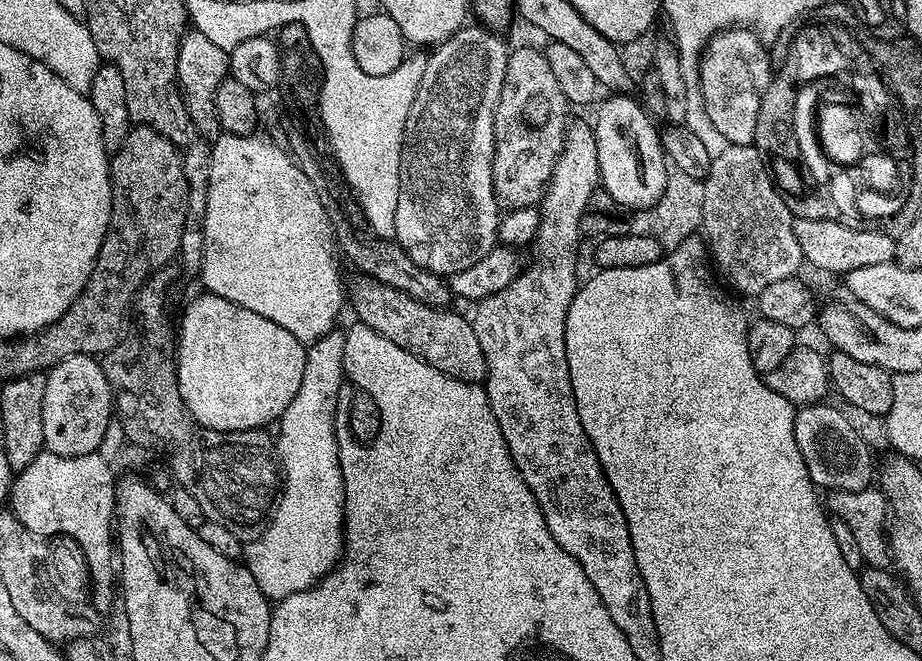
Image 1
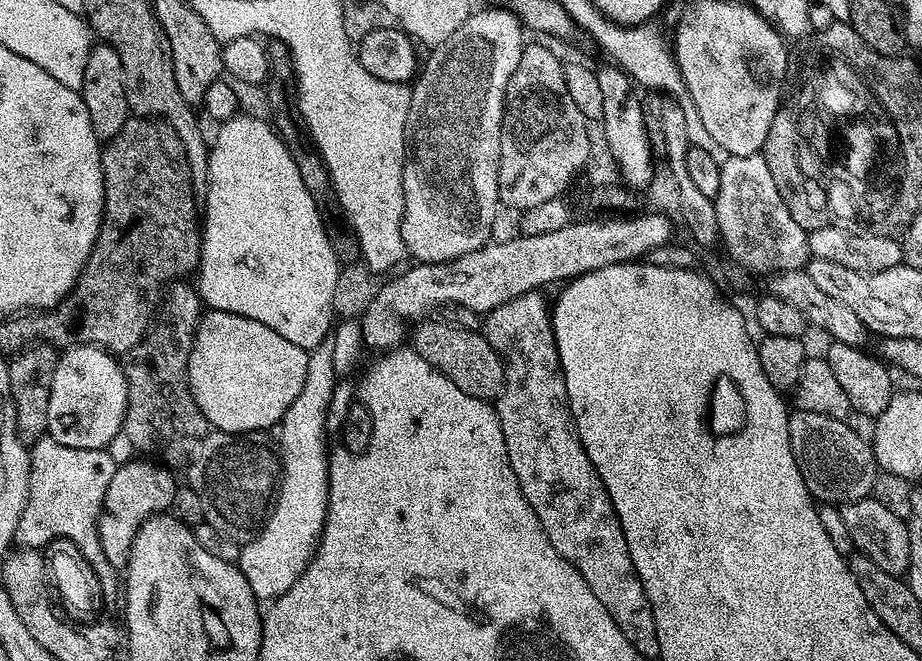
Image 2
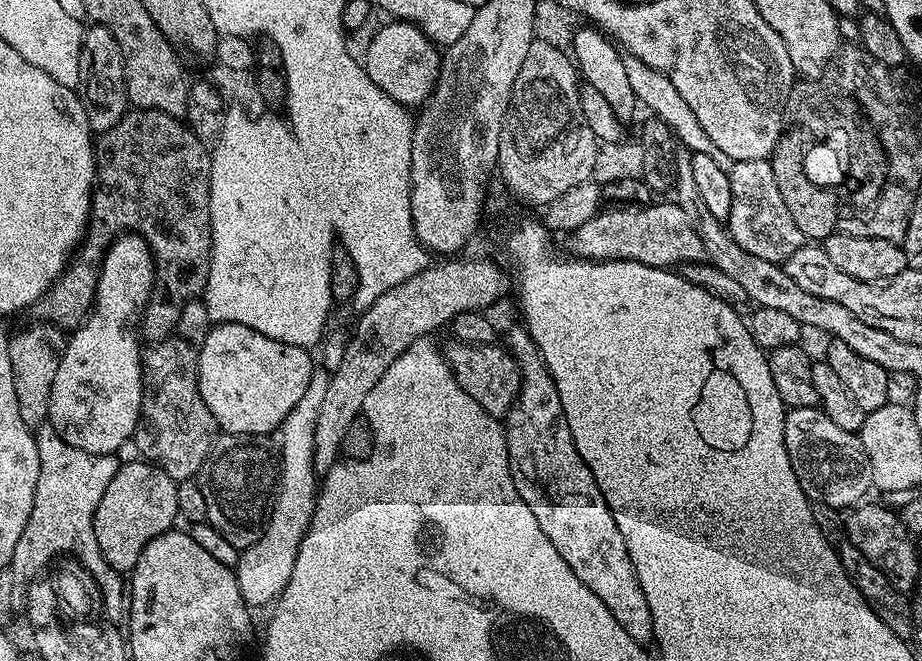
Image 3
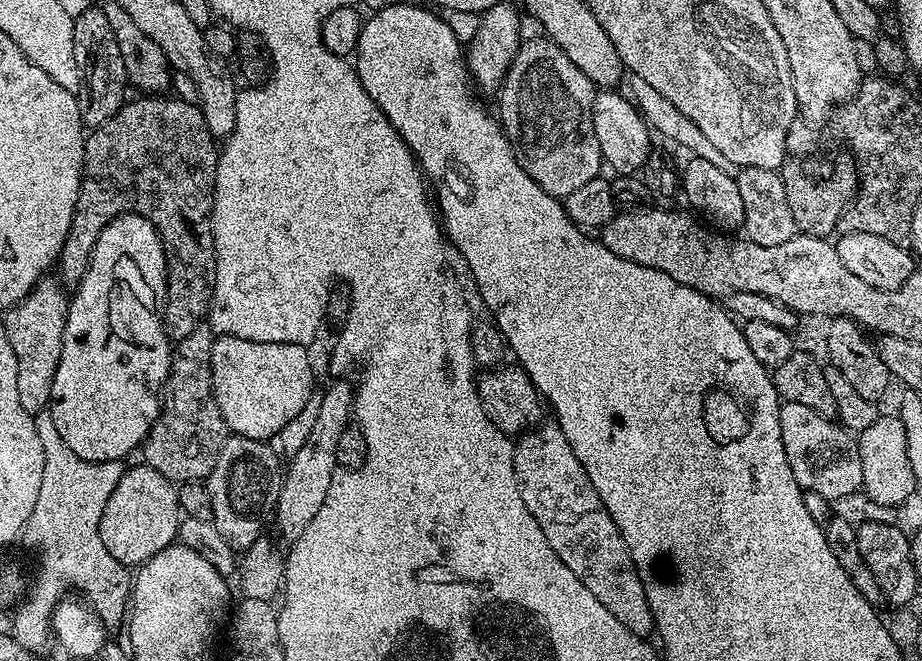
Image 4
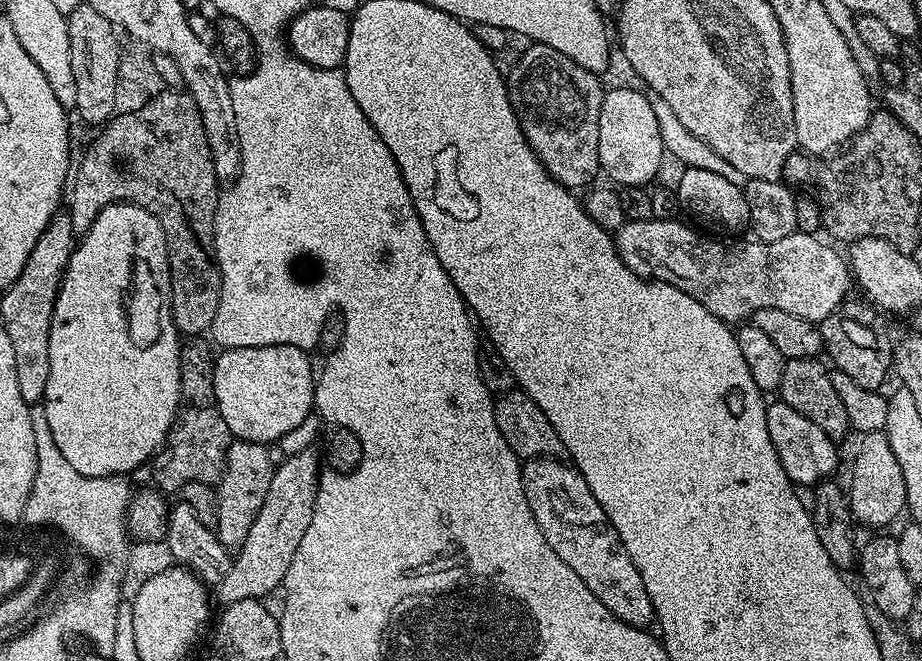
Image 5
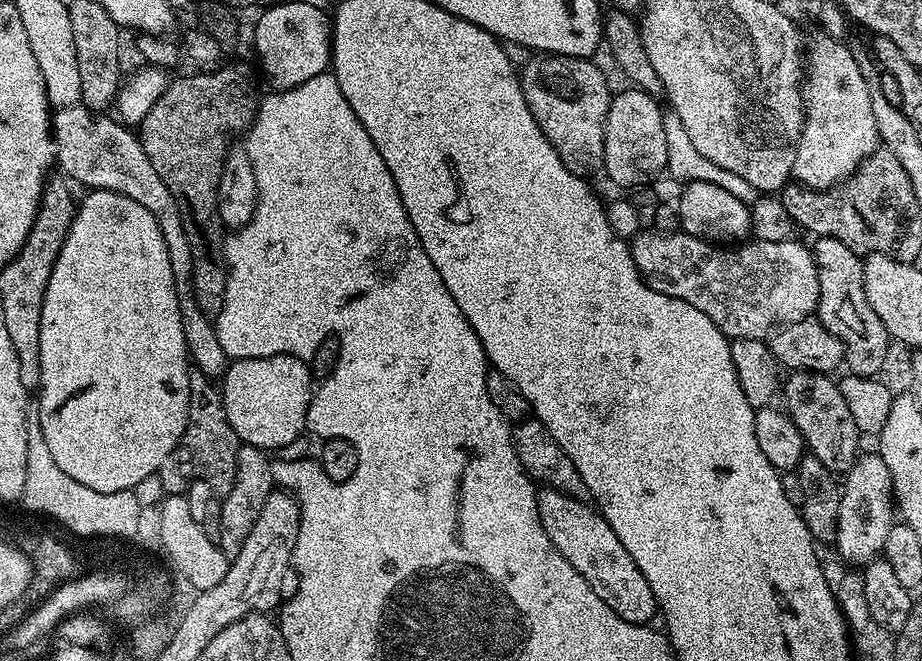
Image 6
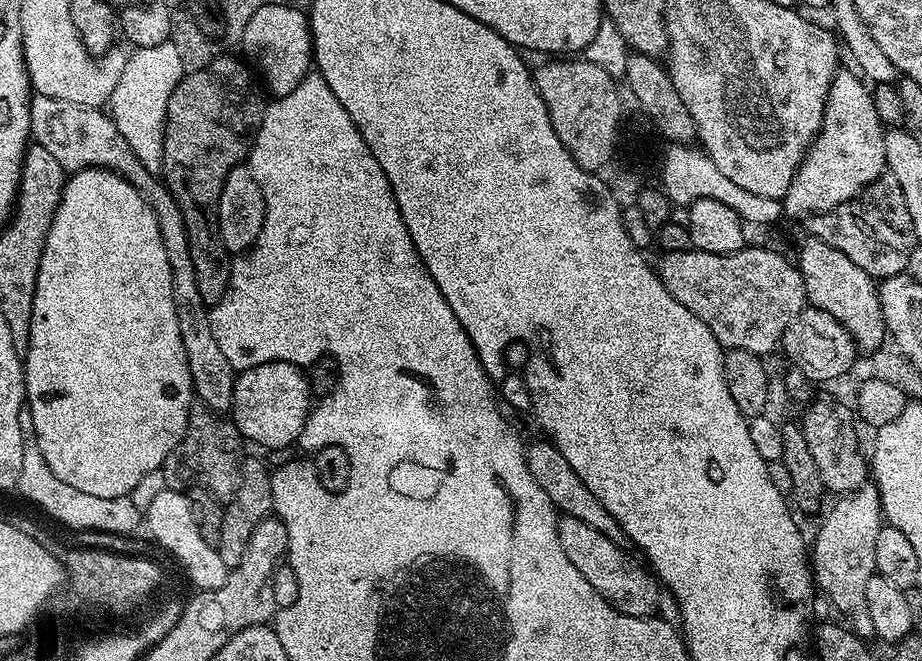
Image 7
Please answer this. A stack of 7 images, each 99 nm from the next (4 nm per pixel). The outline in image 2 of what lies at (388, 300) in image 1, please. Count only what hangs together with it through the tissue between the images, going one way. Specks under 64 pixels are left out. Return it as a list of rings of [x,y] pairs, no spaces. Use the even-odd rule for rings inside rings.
[[[425,318],[411,329],[412,351],[426,358],[430,366],[434,366],[446,378],[450,378],[450,382],[454,382],[458,390],[466,390],[466,394],[479,400],[495,401],[504,389],[504,364],[486,337],[471,328],[457,328],[451,322],[431,324],[430,321],[431,319]]]

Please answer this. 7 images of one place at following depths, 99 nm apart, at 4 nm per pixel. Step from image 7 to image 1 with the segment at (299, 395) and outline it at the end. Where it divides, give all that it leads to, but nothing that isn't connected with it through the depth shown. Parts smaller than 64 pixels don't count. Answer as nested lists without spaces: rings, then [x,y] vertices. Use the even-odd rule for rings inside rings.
[[[205,291],[204,296],[196,296],[184,308],[180,320],[178,316],[178,335],[176,338],[176,369],[178,370],[178,390],[182,390],[182,402],[186,402],[186,410],[193,421],[201,429],[209,432],[245,432],[251,428],[264,428],[268,423],[279,421],[280,415],[294,402],[294,394],[298,394],[298,386],[302,386],[302,374],[306,374],[307,347],[301,340],[294,338],[290,330],[282,330],[278,322],[270,322],[270,318],[262,318],[262,314],[254,314],[254,310],[246,310],[246,306],[238,306],[226,298],[218,298],[214,293]]]

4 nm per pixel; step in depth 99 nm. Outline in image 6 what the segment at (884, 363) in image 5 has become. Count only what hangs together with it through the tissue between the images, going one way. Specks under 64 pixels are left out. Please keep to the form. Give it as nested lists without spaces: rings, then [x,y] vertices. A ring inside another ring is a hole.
[[[829,236],[815,237],[811,249],[820,283],[820,301],[815,315],[820,324],[826,326],[826,330],[830,330],[838,342],[842,342],[844,364],[851,375],[879,377],[888,360],[890,337],[886,326],[882,326],[882,318],[874,314],[874,306],[870,306],[866,298],[864,260],[854,250],[850,250],[850,246]]]

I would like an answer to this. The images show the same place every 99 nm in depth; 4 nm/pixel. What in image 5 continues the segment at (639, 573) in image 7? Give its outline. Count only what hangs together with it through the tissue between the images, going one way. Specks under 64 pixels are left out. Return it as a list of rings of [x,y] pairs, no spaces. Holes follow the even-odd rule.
[[[539,456],[536,460],[523,461],[524,493],[526,502],[530,502],[530,510],[534,514],[534,522],[538,522],[538,530],[542,530],[542,538],[550,542],[550,550],[590,586],[590,594],[610,610],[622,622],[635,628],[647,629],[653,623],[650,594],[646,594],[646,586],[642,586],[642,574],[638,574],[638,566],[630,562],[630,554],[626,554],[626,546],[622,546],[622,538],[618,538],[618,530],[606,518],[606,510],[598,506],[598,498],[586,486],[586,478],[571,463],[551,456]]]

